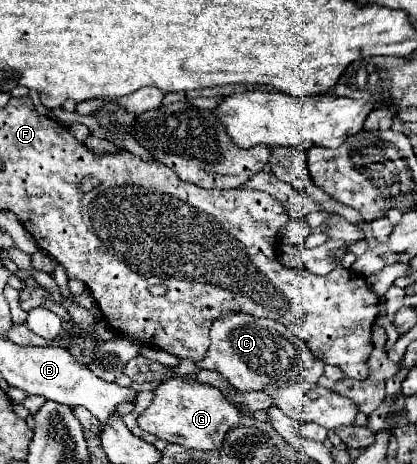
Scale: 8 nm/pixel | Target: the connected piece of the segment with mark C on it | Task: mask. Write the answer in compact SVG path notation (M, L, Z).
M221 314L211 326L211 346L207 356L195 362L197 368L215 370L237 390L263 390L281 382L317 382L323 374L323 362L283 324L251 314Z

